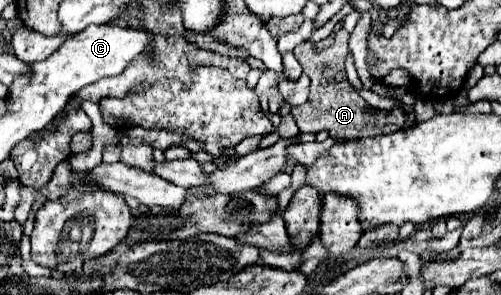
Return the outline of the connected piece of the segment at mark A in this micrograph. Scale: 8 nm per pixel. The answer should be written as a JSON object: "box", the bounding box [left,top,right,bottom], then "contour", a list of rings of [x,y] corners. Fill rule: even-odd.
{"box":[292,29,406,139],"contour":[[[340,29],[336,33],[336,41],[326,51],[316,53],[314,43],[304,41],[294,49],[296,59],[304,67],[304,73],[310,77],[310,101],[306,101],[300,107],[292,107],[292,117],[296,119],[296,125],[300,127],[300,133],[318,133],[322,129],[330,131],[330,137],[334,139],[360,139],[368,135],[384,135],[392,131],[400,131],[406,127],[406,115],[402,109],[394,107],[392,111],[382,113],[368,113],[368,103],[360,97],[360,93],[352,87],[352,83],[346,77],[344,61],[348,57],[348,37],[350,33]]]}

